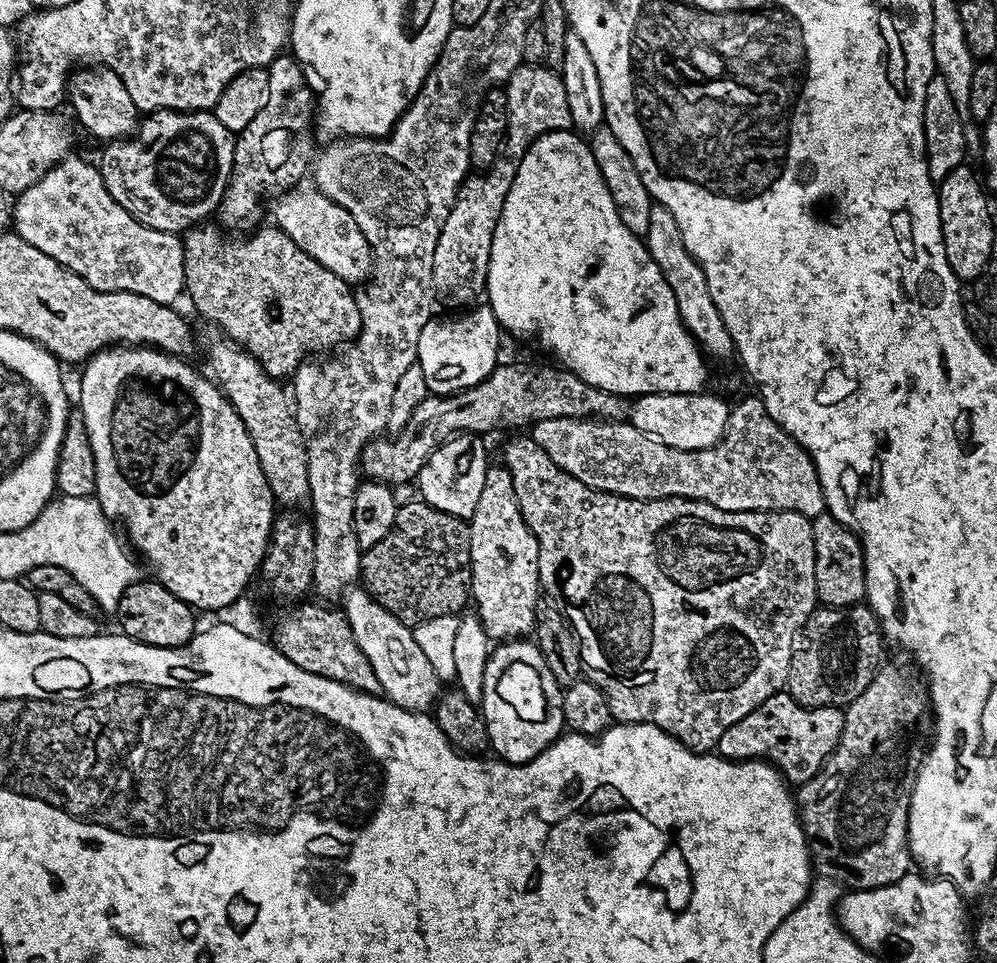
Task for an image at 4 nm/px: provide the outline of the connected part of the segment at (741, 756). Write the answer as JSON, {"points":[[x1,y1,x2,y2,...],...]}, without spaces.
{"points":[[787,691,766,698,746,718,734,722,718,745,719,755,728,762,767,762,775,766,789,785,805,784,820,773,828,755,836,749,844,729,844,713,839,707,803,708]]}

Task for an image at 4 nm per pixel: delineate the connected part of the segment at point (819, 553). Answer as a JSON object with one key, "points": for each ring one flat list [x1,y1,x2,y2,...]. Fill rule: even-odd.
{"points":[[830,515,817,516,812,520,814,534,814,582,816,583,816,598,826,608,850,608,853,604,861,603,865,599,866,570,864,569,864,547,860,545,860,538,851,532,838,518]]}

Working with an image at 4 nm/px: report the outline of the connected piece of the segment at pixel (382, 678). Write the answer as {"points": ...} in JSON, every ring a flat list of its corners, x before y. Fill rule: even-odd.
{"points":[[360,586,344,593,342,611,350,622,354,642,362,646,362,654,366,654,370,666,374,666,374,674,378,674,380,692,397,708,405,708,413,714,427,713,442,691,442,681,434,666,430,666,430,658,422,654,422,646,418,646,413,629,394,618,394,614,387,612]]}

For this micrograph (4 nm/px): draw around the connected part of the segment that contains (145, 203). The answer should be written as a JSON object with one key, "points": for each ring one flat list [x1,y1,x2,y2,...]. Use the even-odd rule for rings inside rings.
{"points":[[164,108,161,112,147,113,139,121,138,127,131,138,123,140,114,140,103,145,104,153,98,159,98,167,101,172,102,181,105,182,110,196,114,198,120,206,124,206,129,213,138,220,144,223,146,227,154,230,183,233,185,230,209,219,208,216,217,211,224,197,224,191,228,189,228,181,232,178,232,163,234,162,234,146,236,145,236,136,230,131,226,130,226,126,222,126,222,122,218,122,218,118,211,111,205,110,203,112,176,112,173,108]]}

